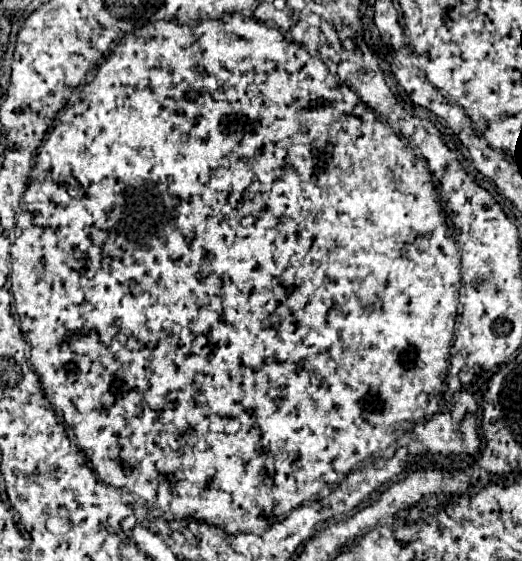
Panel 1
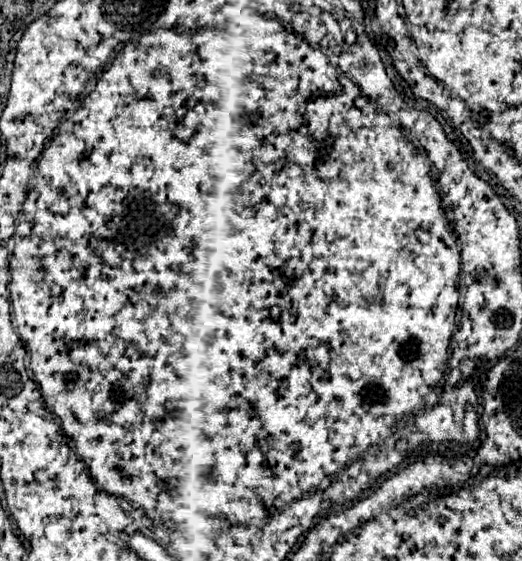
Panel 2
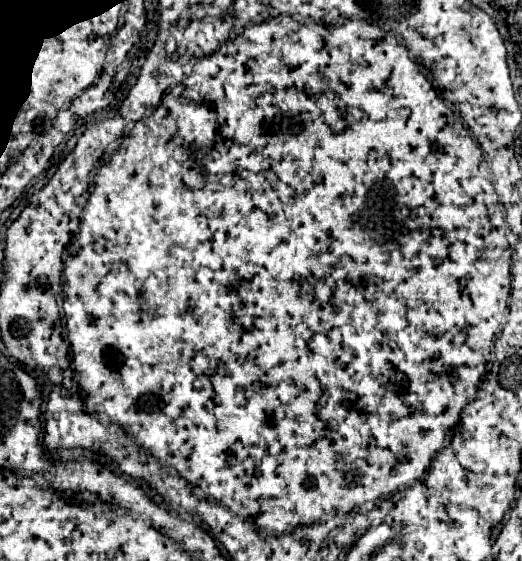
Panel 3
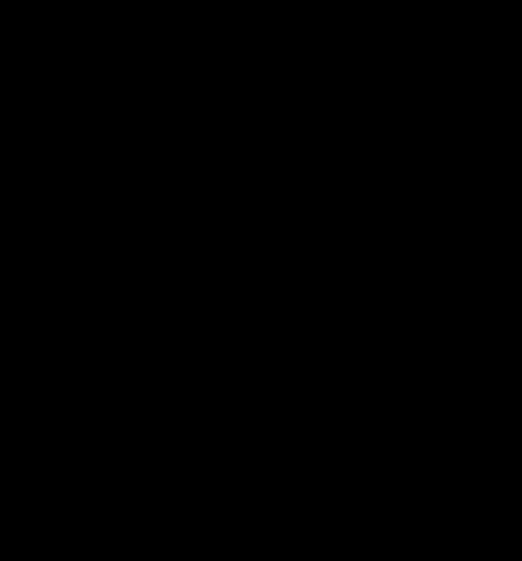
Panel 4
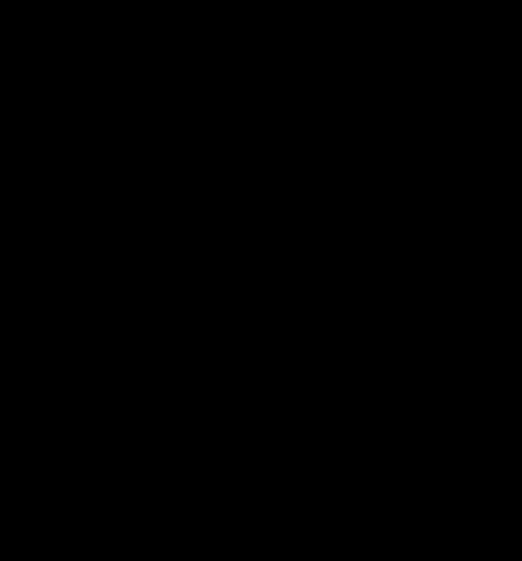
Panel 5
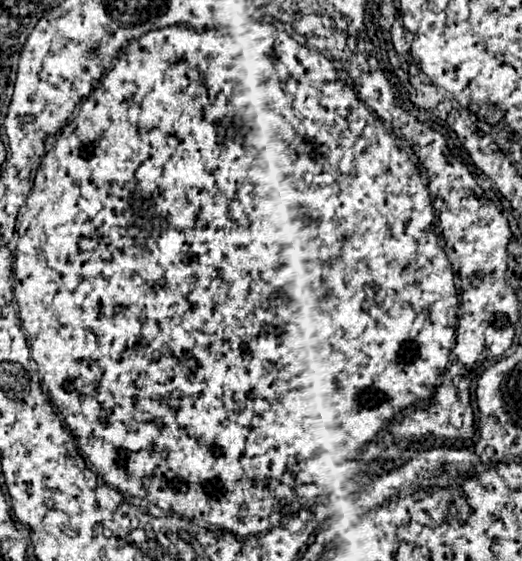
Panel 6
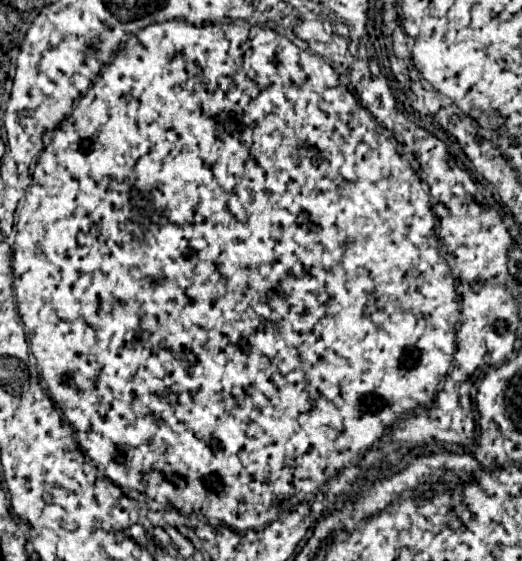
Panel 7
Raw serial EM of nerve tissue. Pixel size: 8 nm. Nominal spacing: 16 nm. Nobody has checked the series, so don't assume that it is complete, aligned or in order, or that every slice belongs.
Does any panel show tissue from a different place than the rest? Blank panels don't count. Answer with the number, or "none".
none

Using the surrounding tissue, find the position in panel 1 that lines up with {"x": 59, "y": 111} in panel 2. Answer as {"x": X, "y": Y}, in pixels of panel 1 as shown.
{"x": 60, "y": 102}

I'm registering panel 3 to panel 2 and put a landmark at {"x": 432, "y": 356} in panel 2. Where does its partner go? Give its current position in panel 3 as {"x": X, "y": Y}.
{"x": 90, "y": 365}

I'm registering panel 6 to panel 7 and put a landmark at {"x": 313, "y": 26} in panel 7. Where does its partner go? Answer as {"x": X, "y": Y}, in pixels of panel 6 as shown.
{"x": 312, "y": 20}

